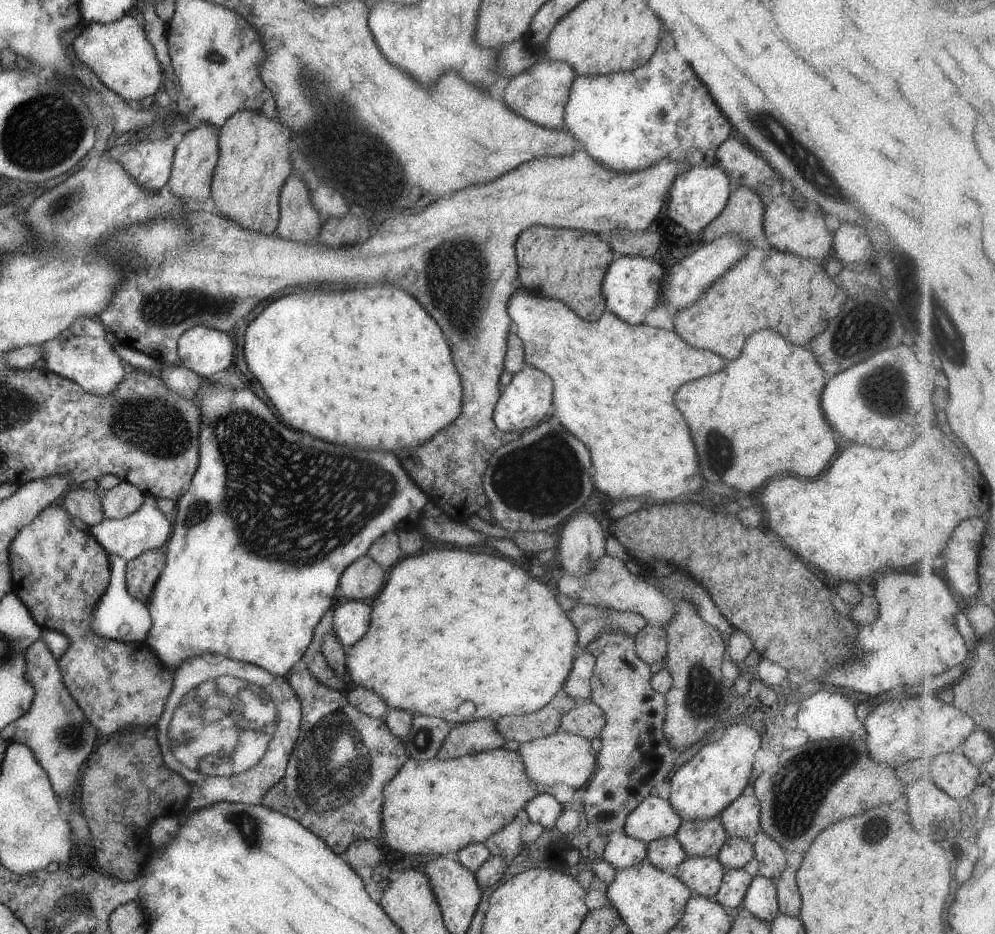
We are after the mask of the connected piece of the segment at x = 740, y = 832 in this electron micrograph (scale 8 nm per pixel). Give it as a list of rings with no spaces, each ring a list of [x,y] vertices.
[[[739,795],[720,812],[719,818],[727,837],[748,839],[759,831],[759,813],[760,804],[754,795]]]

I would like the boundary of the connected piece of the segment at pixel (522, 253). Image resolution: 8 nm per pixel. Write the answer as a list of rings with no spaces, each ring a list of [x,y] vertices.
[[[531,226],[519,233],[515,242],[517,283],[528,293],[543,294],[561,301],[579,318],[594,321],[605,311],[600,286],[607,267],[613,262],[610,246],[597,233]]]

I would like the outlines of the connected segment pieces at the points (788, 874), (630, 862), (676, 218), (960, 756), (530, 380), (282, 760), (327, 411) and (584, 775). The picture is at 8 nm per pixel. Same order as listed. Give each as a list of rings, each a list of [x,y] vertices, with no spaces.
[[[787,853],[786,867],[774,883],[778,900],[778,912],[795,918],[799,914],[802,903],[795,880],[795,873],[799,868],[802,856],[802,853]]]
[[[627,835],[609,840],[605,845],[602,857],[614,869],[629,868],[645,861],[646,844]]]
[[[716,164],[708,167],[690,167],[673,179],[667,200],[667,216],[687,232],[699,231],[725,208],[732,189],[730,178]]]
[[[951,751],[950,753],[943,753],[932,759],[933,768],[931,768],[932,779],[941,790],[950,794],[957,800],[963,798],[975,797],[977,788],[979,787],[979,767],[973,766],[971,761],[961,751]]]
[[[524,366],[516,372],[509,384],[501,387],[500,397],[494,406],[492,421],[500,431],[524,432],[550,414],[552,380],[536,368]]]
[[[190,656],[182,660],[177,668],[172,672],[172,689],[169,696],[166,698],[164,709],[157,719],[156,741],[160,746],[163,764],[177,775],[181,776],[190,786],[190,793],[186,800],[186,805],[183,807],[179,817],[188,815],[191,811],[198,811],[200,808],[209,807],[212,804],[225,801],[228,803],[243,803],[244,805],[259,805],[264,792],[271,788],[282,776],[286,769],[286,764],[289,762],[295,739],[298,735],[301,718],[301,705],[296,694],[292,691],[286,677],[278,677],[269,674],[262,668],[256,667],[251,663],[240,663],[236,660],[213,657]]]
[[[393,285],[361,292],[324,292],[303,287],[295,294],[281,296],[247,326],[243,354],[281,420],[289,428],[319,440],[385,448],[381,452],[411,452],[460,413],[462,386],[446,336],[415,298]]]
[[[559,730],[549,736],[520,743],[517,752],[520,754],[528,779],[535,782],[539,789],[554,784],[566,784],[569,788],[578,789],[586,784],[595,769],[596,755],[591,750],[589,741]]]

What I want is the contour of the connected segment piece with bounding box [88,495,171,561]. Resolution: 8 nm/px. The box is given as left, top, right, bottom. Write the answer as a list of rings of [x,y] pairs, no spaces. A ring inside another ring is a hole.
[[[144,495],[144,501],[135,512],[120,519],[103,519],[91,525],[88,532],[108,553],[118,554],[126,561],[149,549],[161,549],[170,535],[170,526],[165,516],[155,507],[155,498]]]

